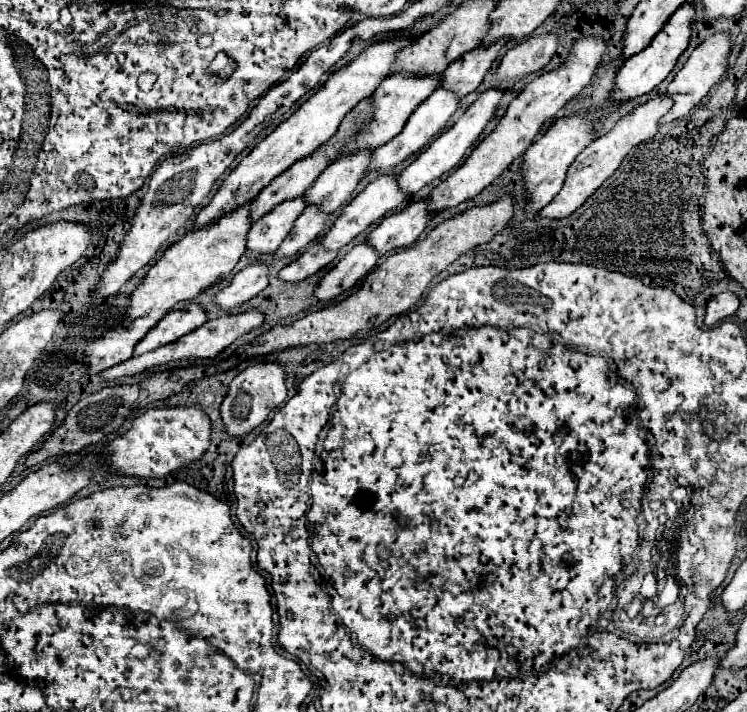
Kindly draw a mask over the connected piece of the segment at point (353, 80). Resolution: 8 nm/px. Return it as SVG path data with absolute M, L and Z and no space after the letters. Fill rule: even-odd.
M396 38L396 40L368 46L350 66L330 74L324 88L320 88L288 120L284 120L272 134L268 134L256 148L252 148L252 152L246 158L242 158L242 162L222 182L222 186L218 188L218 192L214 194L210 204L206 204L194 218L194 230L214 224L214 220L222 218L224 214L234 212L236 208L240 208L242 204L246 204L250 200L254 200L260 194L260 190L264 190L276 176L286 172L296 160L302 160L302 158L314 154L314 150L318 146L322 146L326 140L330 140L334 136L334 130L338 130L338 124L342 122L342 118L362 98L368 98L376 90L376 86L390 74L394 60L396 60L396 52L408 44L412 44L410 38Z

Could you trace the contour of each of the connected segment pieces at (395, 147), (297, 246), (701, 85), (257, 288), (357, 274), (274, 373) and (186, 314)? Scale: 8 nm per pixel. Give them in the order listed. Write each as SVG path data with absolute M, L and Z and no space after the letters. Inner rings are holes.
M438 88L434 90L434 96L430 96L428 100L424 100L416 112L410 116L410 120L406 122L406 128L396 136L392 138L388 144L376 148L376 152L372 152L372 162L370 162L370 168L366 174L370 172L378 172L378 170L388 170L388 168L394 168L396 164L404 162L408 156L420 152L448 122L448 118L456 112L458 108L458 98L450 92L450 90L444 90L444 88Z
M308 206L298 216L298 220L294 222L290 234L284 238L284 242L276 250L276 258L290 258L290 256L300 254L304 250L304 246L308 246L312 240L318 238L318 234L324 230L326 220L328 220L326 214L322 214L314 206Z
M714 34L710 38L706 38L688 58L688 62L684 64L684 68L674 76L674 80L668 84L666 88L666 96L672 98L672 108L670 112L660 120L660 124L668 124L668 122L674 122L682 116L686 116L704 96L706 92L722 78L722 74L726 72L726 66L728 66L728 54L730 54L730 34Z
M256 262L248 264L232 278L228 286L224 286L214 296L214 304L224 312L238 308L240 304L248 302L252 296L256 296L268 286L268 276L270 276L270 266L256 264Z
M366 244L354 246L348 254L344 254L340 258L340 262L330 272L326 272L326 276L320 278L314 296L320 302L332 300L338 294L354 288L354 284L358 280L362 280L374 268L378 258L380 256L372 248L368 248Z
M254 362L250 368L240 372L232 384L230 390L220 406L220 416L224 422L224 432L232 438L244 438L250 434L254 428L258 428L272 410L282 406L286 400L286 384L284 384L286 372L278 364L264 364L264 362Z
M190 304L184 310L172 310L146 334L142 344L134 348L134 356L140 356L164 344L170 344L172 340L178 340L180 336L196 330L204 322L206 322L206 312L198 304Z

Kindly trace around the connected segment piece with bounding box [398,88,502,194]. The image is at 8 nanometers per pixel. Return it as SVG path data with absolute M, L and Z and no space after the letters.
M492 88L492 90L482 92L478 96L478 100L466 110L466 114L460 116L460 120L450 130L442 132L424 152L420 152L420 156L408 168L404 168L400 172L400 176L398 176L398 188L402 192L416 194L420 188L424 188L426 184L430 184L432 180L436 180L436 178L448 174L450 170L454 170L460 164L460 160L466 154L466 150L476 142L476 138L482 134L482 130L486 128L486 124L494 118L494 110L496 110L500 98L502 98L502 92L500 90L494 90Z

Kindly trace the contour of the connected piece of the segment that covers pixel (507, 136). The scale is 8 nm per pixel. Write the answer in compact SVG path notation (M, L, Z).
M588 36L588 38L576 40L570 58L558 70L546 72L540 78L532 80L512 100L506 114L500 118L498 126L472 150L472 154L466 158L466 162L432 190L428 210L432 214L438 214L446 208L454 208L466 200L472 200L486 186L490 186L518 156L522 156L528 150L528 146L534 142L534 136L540 132L542 124L546 120L550 120L570 98L580 94L590 84L590 78L592 78L596 66L600 64L600 58L604 52L606 52L606 42L600 36Z

